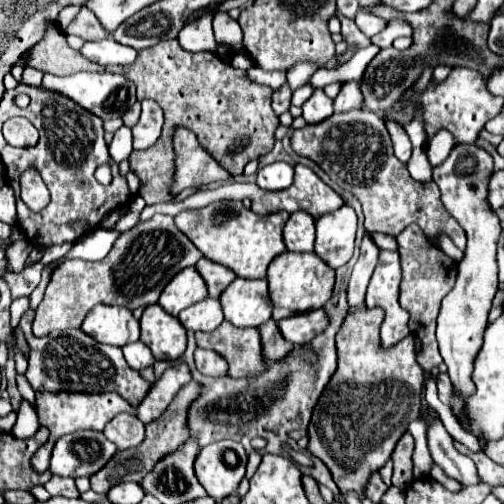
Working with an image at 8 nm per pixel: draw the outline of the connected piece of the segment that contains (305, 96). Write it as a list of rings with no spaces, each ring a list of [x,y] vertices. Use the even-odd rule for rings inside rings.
[[[304,85],[304,87],[296,89],[294,95],[292,95],[292,105],[298,105],[300,107],[304,101],[308,101],[312,97],[312,93],[314,93],[314,87],[312,85]]]

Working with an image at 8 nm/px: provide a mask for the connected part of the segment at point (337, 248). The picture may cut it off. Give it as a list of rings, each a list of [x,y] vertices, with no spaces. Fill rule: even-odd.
[[[342,205],[332,213],[316,219],[314,253],[332,269],[346,265],[354,253],[356,213],[350,205]]]

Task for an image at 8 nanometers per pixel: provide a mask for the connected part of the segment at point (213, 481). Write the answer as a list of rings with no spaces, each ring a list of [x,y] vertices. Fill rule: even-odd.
[[[216,441],[200,449],[194,471],[210,497],[222,501],[232,495],[246,473],[248,455],[236,441]]]

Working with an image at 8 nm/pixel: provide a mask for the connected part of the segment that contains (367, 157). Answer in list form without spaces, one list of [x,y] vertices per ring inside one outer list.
[[[368,109],[334,113],[318,125],[296,129],[292,135],[292,149],[318,165],[328,163],[328,167],[322,167],[322,171],[360,201],[366,217],[366,231],[378,231],[396,237],[410,223],[418,223],[424,229],[426,237],[430,237],[434,229],[446,229],[456,247],[464,251],[466,233],[458,225],[458,221],[454,221],[454,217],[444,209],[438,185],[434,181],[418,183],[410,177],[406,165],[394,155],[392,139],[380,113]]]

